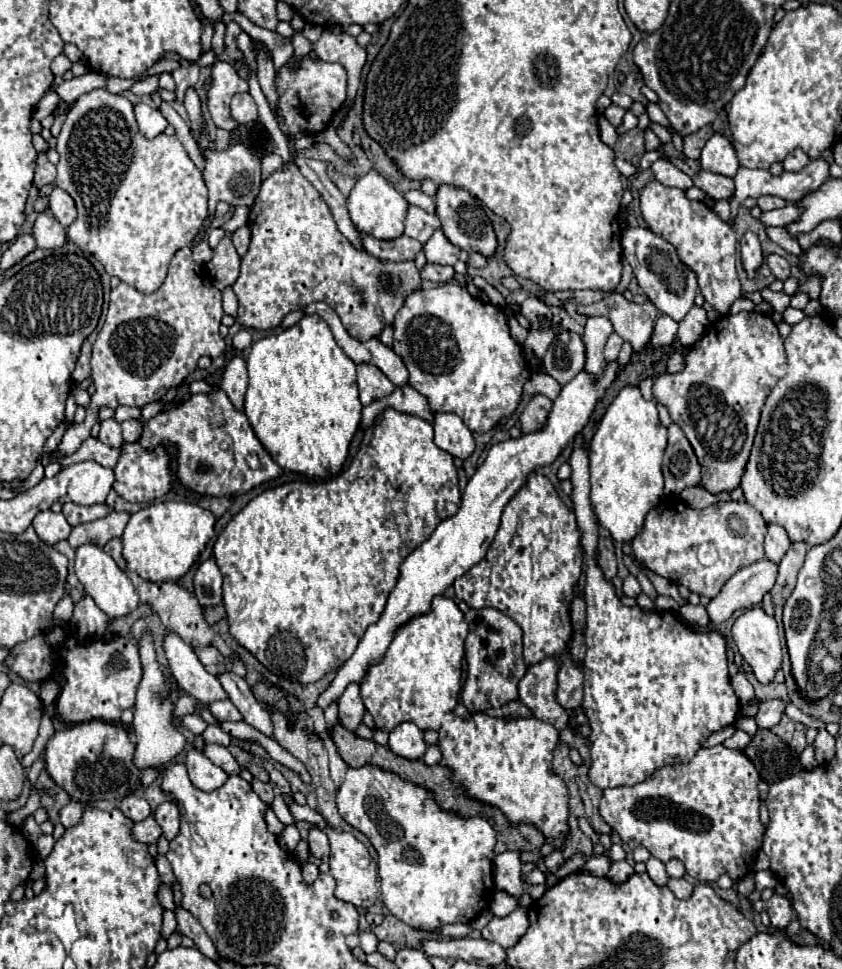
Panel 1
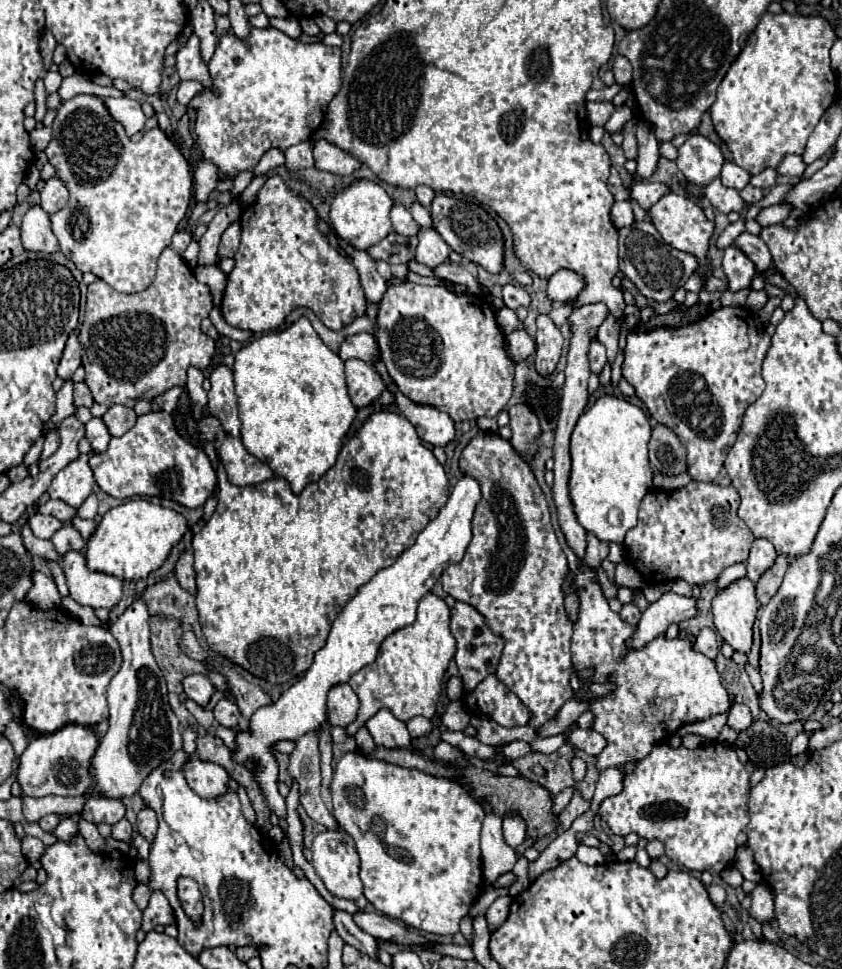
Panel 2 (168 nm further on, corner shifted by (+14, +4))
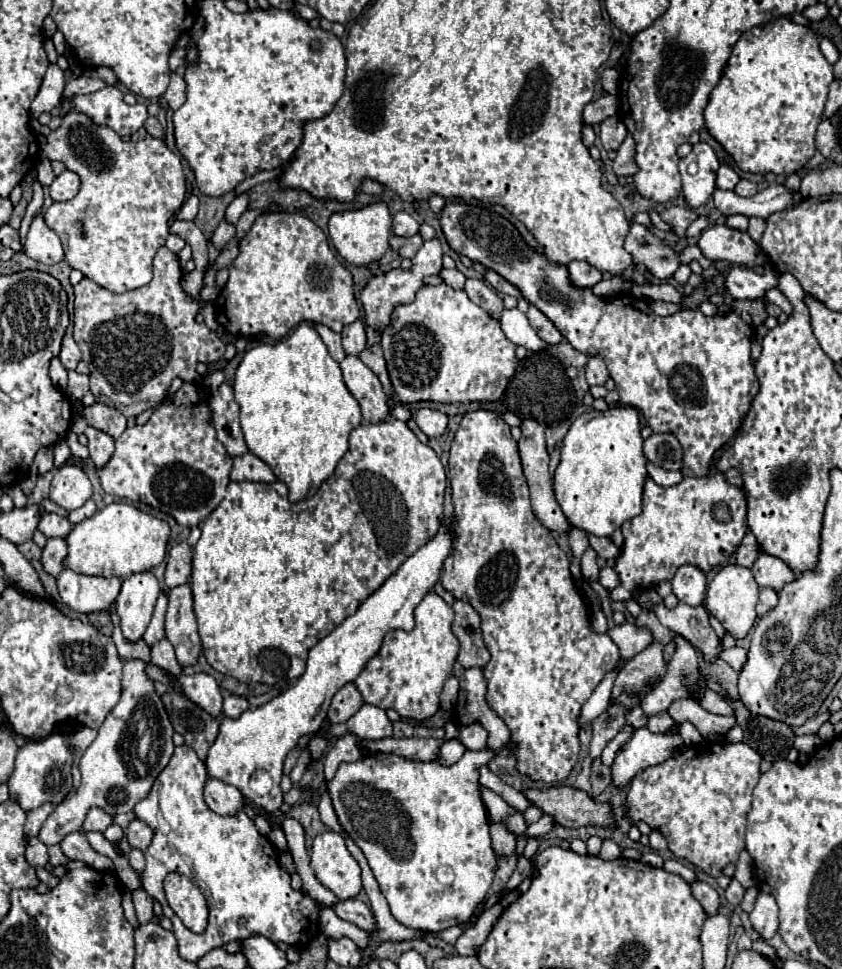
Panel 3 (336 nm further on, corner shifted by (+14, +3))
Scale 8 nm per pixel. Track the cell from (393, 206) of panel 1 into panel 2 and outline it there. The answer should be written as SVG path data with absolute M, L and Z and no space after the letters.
M359 178L353 184L345 186L343 192L339 192L333 202L331 202L331 212L329 212L329 222L333 230L347 240L351 246L359 250L367 250L369 246L377 244L391 232L391 220L389 212L393 208L393 202L389 194L377 184L367 178Z

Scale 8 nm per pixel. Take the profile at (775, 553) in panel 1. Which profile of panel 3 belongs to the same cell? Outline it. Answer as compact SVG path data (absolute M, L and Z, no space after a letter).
M761 553L761 557L751 567L751 573L759 587L771 587L777 593L787 585L789 581L795 581L795 573L777 557Z

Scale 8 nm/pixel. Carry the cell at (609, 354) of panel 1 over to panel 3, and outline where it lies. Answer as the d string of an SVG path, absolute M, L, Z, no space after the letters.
M591 357L585 367L585 373L589 385L605 385L607 381L607 367L605 361L601 361L601 357Z

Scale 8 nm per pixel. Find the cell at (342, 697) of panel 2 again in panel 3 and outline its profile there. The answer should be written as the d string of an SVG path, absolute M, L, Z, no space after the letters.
M347 683L335 693L335 697L331 701L329 721L343 723L349 717L353 717L361 709L361 705L363 705L363 697L361 697L359 689L355 687L355 683Z

